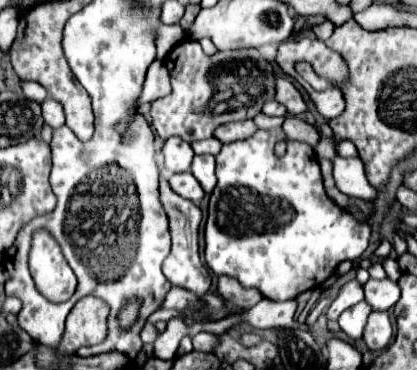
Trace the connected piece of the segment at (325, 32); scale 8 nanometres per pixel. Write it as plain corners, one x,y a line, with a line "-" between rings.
324,20
324,22
314,25
312,29
318,39
326,41
333,34
335,27
330,21

